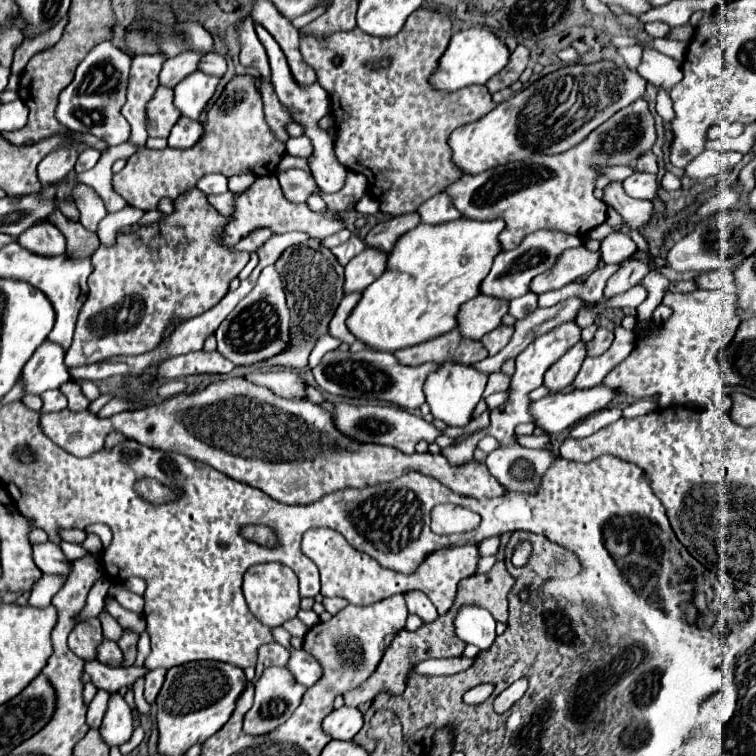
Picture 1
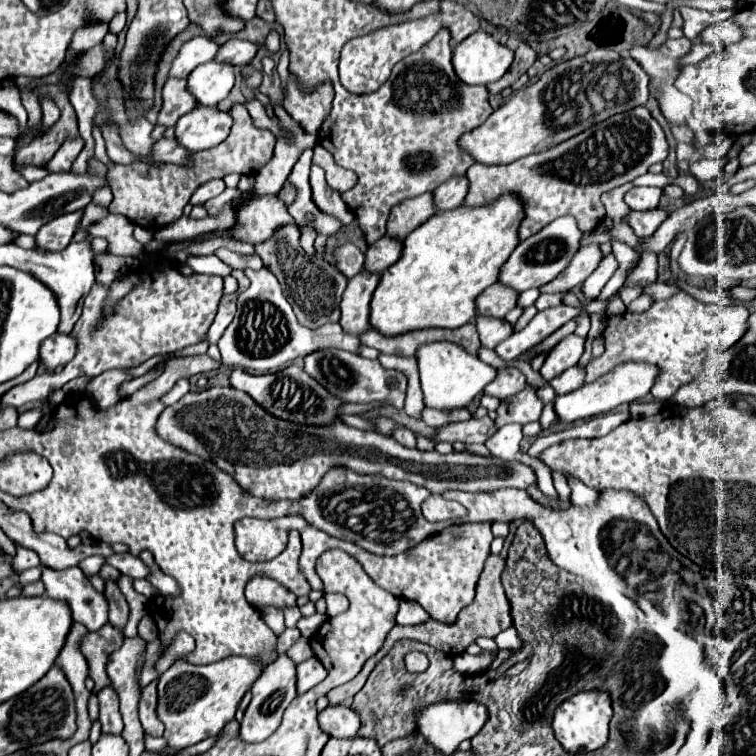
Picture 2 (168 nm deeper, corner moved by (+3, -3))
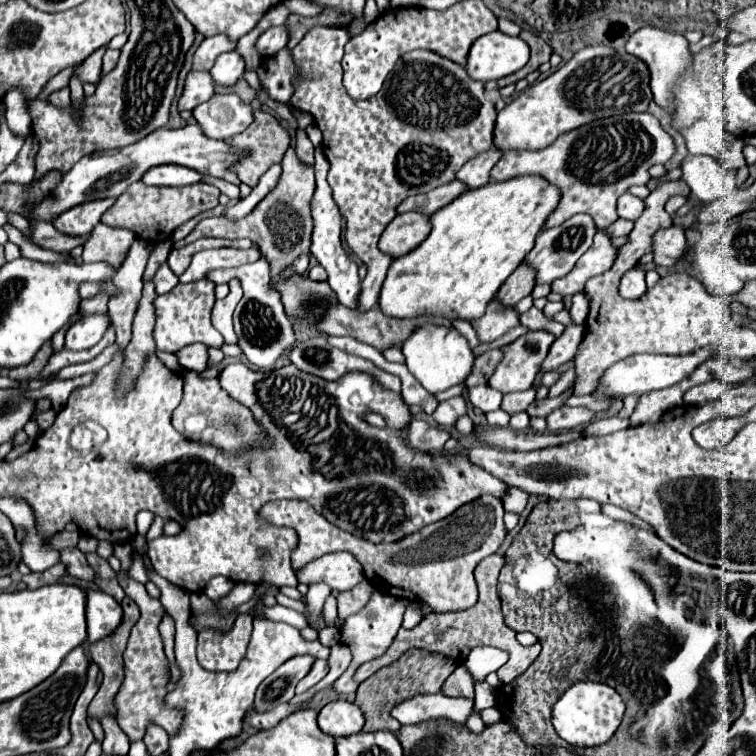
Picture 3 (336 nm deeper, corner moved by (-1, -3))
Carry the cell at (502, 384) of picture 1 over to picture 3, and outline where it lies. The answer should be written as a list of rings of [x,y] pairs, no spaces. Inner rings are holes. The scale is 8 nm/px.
[[[528,331],[514,343],[506,345],[504,361],[490,377],[490,387],[498,389],[500,393],[512,393],[508,389],[526,391],[532,387],[554,339],[556,337],[546,331]]]

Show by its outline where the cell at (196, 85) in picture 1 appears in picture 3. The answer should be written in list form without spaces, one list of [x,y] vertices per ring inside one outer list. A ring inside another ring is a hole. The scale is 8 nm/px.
[[[236,51],[224,53],[216,59],[216,65],[210,69],[210,75],[216,85],[232,87],[244,75],[244,59]]]

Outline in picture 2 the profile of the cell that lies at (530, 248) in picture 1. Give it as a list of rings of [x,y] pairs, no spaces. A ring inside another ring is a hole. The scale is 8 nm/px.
[[[560,217],[552,221],[548,227],[544,227],[544,231],[538,231],[536,235],[520,241],[520,245],[512,251],[512,255],[508,257],[500,271],[500,283],[516,289],[518,293],[550,283],[570,265],[572,257],[580,249],[580,239],[582,231],[578,229],[574,217]]]

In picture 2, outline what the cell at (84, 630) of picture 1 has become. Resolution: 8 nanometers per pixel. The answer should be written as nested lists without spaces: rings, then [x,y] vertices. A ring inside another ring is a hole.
[[[106,623],[96,633],[88,633],[84,637],[82,651],[84,651],[84,657],[88,659],[88,665],[90,665],[90,677],[96,683],[94,689],[92,689],[94,695],[110,685],[110,679],[106,675],[106,663],[108,663],[108,657],[122,643],[124,643],[122,631],[118,627],[114,627],[114,625],[110,625],[110,623]]]

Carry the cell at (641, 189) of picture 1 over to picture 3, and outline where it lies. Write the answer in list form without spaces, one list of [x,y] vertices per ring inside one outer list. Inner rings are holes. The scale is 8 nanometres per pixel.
[[[624,193],[618,199],[618,215],[624,217],[624,219],[636,221],[642,215],[642,211],[644,211],[644,199],[630,195],[630,193]]]

